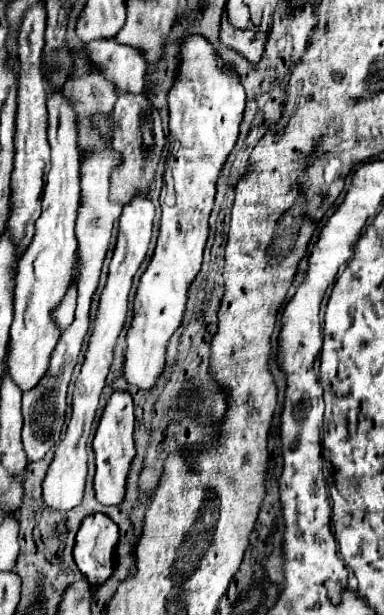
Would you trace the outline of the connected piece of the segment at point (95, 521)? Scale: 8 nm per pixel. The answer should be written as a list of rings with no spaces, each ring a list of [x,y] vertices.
[[[104,513],[88,515],[76,533],[74,559],[88,583],[104,583],[114,571],[118,525]]]

